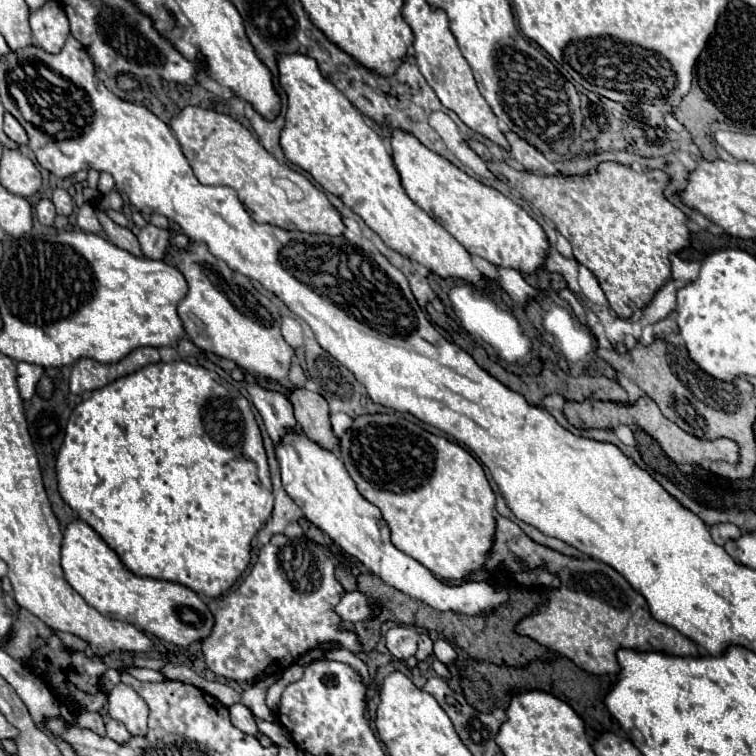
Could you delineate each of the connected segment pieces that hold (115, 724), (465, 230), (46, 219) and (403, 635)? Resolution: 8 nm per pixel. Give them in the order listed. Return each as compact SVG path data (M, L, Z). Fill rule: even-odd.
M109 719L105 723L105 727L107 727L107 737L111 737L117 743L125 743L131 737L131 733L125 729L125 725L119 723L119 721L115 721L115 719Z
M403 129L391 131L391 157L409 199L441 223L471 255L523 273L533 273L543 263L549 249L545 231L509 197L469 177Z
M41 199L37 203L37 221L45 227L51 227L55 221L55 207L49 199Z
M399 625L391 627L387 631L387 649L401 661L409 659L415 655L418 647L419 633L411 625Z

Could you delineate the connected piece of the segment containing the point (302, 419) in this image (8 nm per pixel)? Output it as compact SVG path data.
M291 387L287 393L289 403L293 405L295 419L299 427L305 431L305 435L325 449L335 449L335 435L331 433L331 423L329 423L329 405L323 395Z

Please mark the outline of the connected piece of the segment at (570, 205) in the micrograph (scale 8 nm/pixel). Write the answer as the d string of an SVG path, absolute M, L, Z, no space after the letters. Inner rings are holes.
M467 141L467 145L485 161L493 175L497 175L511 189L519 191L523 199L543 213L545 219L553 221L555 229L573 245L573 257L597 277L609 307L619 317L631 317L633 309L643 307L653 299L657 289L671 277L671 263L667 257L689 245L689 229L685 225L687 217L663 197L669 175L659 169L633 171L629 165L603 161L593 173L587 175L535 175L531 171L517 171L505 161L493 159L487 147L479 141Z

